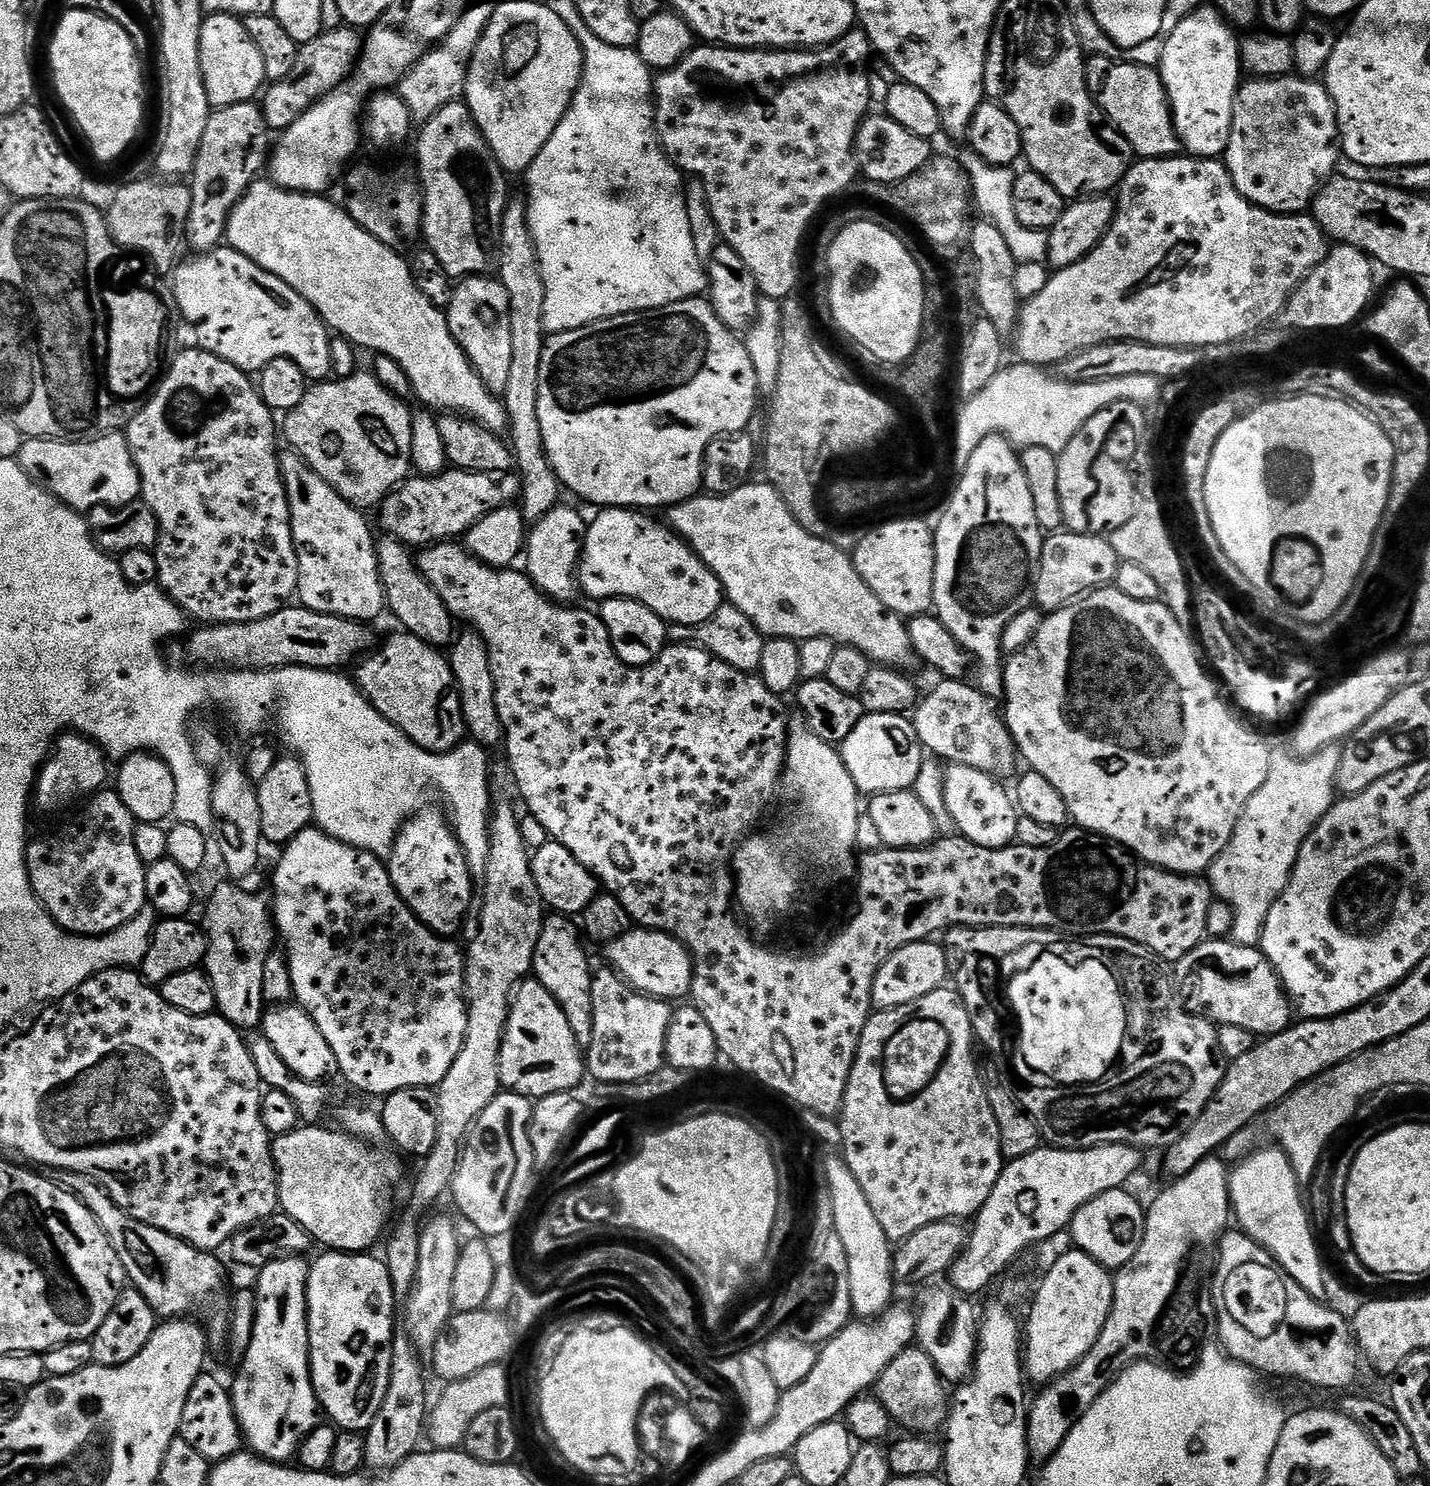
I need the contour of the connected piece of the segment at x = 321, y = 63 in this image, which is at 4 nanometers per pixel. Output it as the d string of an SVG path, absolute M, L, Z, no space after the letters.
M342 26L338 30L321 32L314 42L300 45L298 58L294 58L294 67L290 74L281 80L273 80L263 89L260 109L269 133L285 132L310 106L314 106L324 96L330 95L339 84L343 84L352 75L357 57L362 52L362 36L355 28Z

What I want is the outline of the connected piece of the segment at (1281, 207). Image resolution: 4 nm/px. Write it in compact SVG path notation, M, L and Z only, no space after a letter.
M1296 74L1277 76L1275 78L1252 78L1249 84L1248 81L1241 83L1234 98L1234 118L1230 126L1230 142L1226 146L1222 159L1224 165L1228 167L1228 173L1238 190L1238 194L1242 194L1242 198L1246 198L1251 204L1257 204L1259 208L1265 208L1268 212L1281 214L1303 213L1311 205L1312 199L1316 196L1316 191L1320 189L1321 184L1337 171L1336 163L1342 160L1340 127L1336 117L1336 107L1330 98L1328 89L1324 87L1319 79L1301 78Z

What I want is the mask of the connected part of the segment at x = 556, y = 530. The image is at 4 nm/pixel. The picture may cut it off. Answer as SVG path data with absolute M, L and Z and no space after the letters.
M564 502L557 503L541 520L531 525L526 536L526 574L537 588L557 602L572 602L578 596L578 569L580 552L584 548L584 536L588 533L589 521L576 508L567 508Z

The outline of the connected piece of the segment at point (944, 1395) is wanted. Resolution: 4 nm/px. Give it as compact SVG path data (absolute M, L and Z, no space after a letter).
M910 1346L906 1350L902 1350L902 1354L898 1354L898 1358L894 1358L894 1362L890 1362L890 1366L886 1366L886 1370L882 1370L874 1389L874 1395L876 1399L884 1403L886 1410L892 1415L893 1421L904 1420L905 1426L912 1431L909 1433L936 1434L939 1428L941 1431L948 1423L950 1392L946 1387L946 1381L937 1370L930 1354L926 1354L926 1350L919 1346Z

